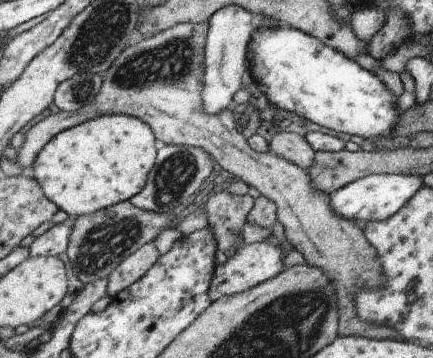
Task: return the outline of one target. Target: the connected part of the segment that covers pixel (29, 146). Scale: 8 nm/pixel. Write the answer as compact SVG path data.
M209 22L199 24L183 23L151 38L137 37L106 72L99 96L89 106L85 106L85 108L77 110L77 112L60 110L57 114L51 113L33 125L26 132L26 139L21 148L16 150L16 162L21 167L31 171L39 153L46 148L53 138L57 137L64 130L69 130L94 118L99 118L103 115L120 114L143 119L143 122L150 123L160 145L204 148L214 158L217 167L222 167L237 176L237 178L240 178L245 184L252 186L255 195L263 195L274 202L276 206L276 220L281 224L284 235L293 246L293 250L297 250L303 256L305 264L319 266L325 272L325 276L331 280L331 284L333 284L333 290L335 290L335 296L337 296L339 318L337 337L355 335L370 339L401 340L395 334L395 330L391 330L391 328L387 328L383 324L375 324L375 322L363 321L361 318L357 318L357 312L355 312L355 306L353 306L353 296L359 291L373 290L373 286L381 280L379 262L375 260L375 250L365 240L363 230L355 225L354 222L349 222L345 218L339 218L339 216L335 216L333 210L329 210L328 194L323 194L323 192L319 192L319 190L315 190L311 186L311 178L307 174L307 169L303 170L296 164L291 164L291 162L287 162L283 158L277 158L271 152L257 154L247 144L241 133L238 133L235 129L235 118L231 114L231 109L223 110L219 114L209 114L205 110L205 104L203 104L203 88L205 86L203 84L205 84L205 59L209 26Z

